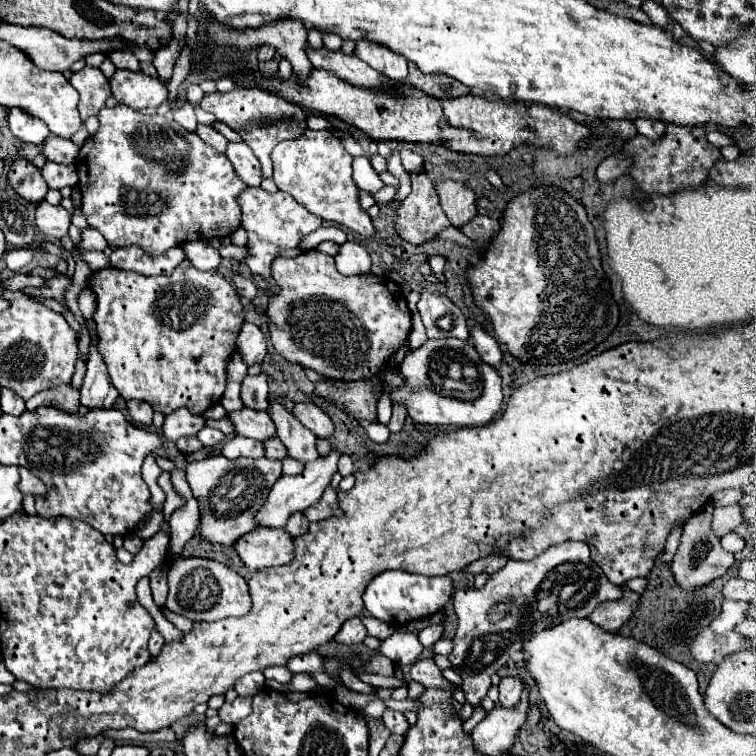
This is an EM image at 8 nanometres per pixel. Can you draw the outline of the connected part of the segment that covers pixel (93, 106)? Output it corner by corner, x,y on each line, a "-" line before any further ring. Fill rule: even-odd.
86,65
84,69
72,73
70,83
80,93
78,111
82,119
98,115
98,111
104,107
106,99
110,97
110,85
108,79
102,75
102,71

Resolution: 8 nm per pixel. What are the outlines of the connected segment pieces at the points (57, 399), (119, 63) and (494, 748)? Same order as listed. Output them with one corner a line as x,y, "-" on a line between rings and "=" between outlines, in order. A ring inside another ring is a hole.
72,385
40,391
40,395
34,395
32,399
26,401
28,411
36,411
38,407
58,407
62,411
76,413
80,407
80,393
72,389
=
116,49
116,51
112,51
112,53
108,53
108,59
120,69
120,67
124,67
124,69
134,69
134,71
138,71
140,67
138,67
138,59
130,53
130,51
124,51
124,49
=
522,693
520,707
504,709
494,707
486,719
482,719
472,729
472,739
476,741
476,749
482,755
500,755
500,751
508,751
514,743
514,735
526,719
526,693

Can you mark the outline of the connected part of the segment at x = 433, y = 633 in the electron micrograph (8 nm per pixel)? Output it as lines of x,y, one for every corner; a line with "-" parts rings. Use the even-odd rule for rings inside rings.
426,627
418,633
418,641
424,645
424,647
430,647
436,639
440,637
440,627

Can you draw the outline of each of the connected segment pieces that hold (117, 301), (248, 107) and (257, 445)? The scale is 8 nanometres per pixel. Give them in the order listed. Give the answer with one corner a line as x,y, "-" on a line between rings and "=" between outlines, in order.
182,261
172,275
158,277
106,267
90,277
88,287
96,295
94,321
100,335
98,351
106,361
112,385
118,389
120,397
126,401
146,401
162,415
170,415
180,407
186,407
192,415
202,415
220,401
226,385
226,361
236,349
236,337
244,323
242,303
228,279
218,271
200,271
188,261
=
238,87
228,93
214,91
214,93
204,95
200,105
206,111
212,111
218,121
226,123
228,127
232,127
236,133
240,133
244,137
244,141
252,147
254,155
260,159
264,177
272,177
272,159
270,159
272,149
280,141
300,137
300,133
306,131
306,113
302,111
302,107
298,107
274,93
268,93
260,87
=
228,437
222,445
222,455
228,459
236,459
236,457
260,457
264,455
264,447
260,441
256,439
248,439
248,437

